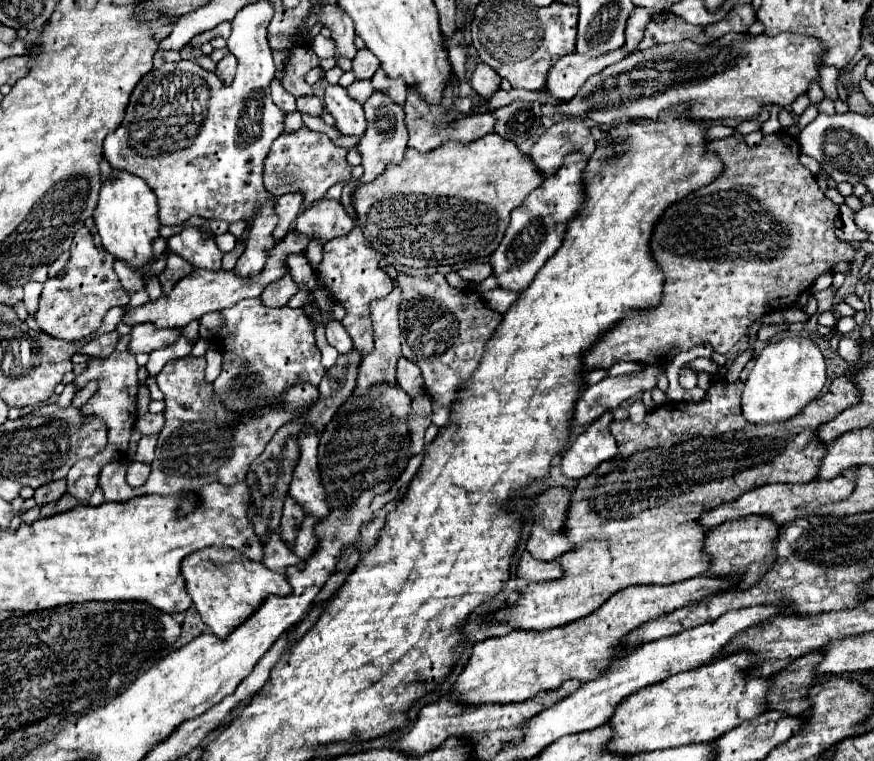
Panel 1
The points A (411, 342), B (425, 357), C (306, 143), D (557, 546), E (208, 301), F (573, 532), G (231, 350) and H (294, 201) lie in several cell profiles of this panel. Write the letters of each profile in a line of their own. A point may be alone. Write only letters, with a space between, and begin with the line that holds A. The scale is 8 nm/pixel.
A B
C
D
E
F
G
H

